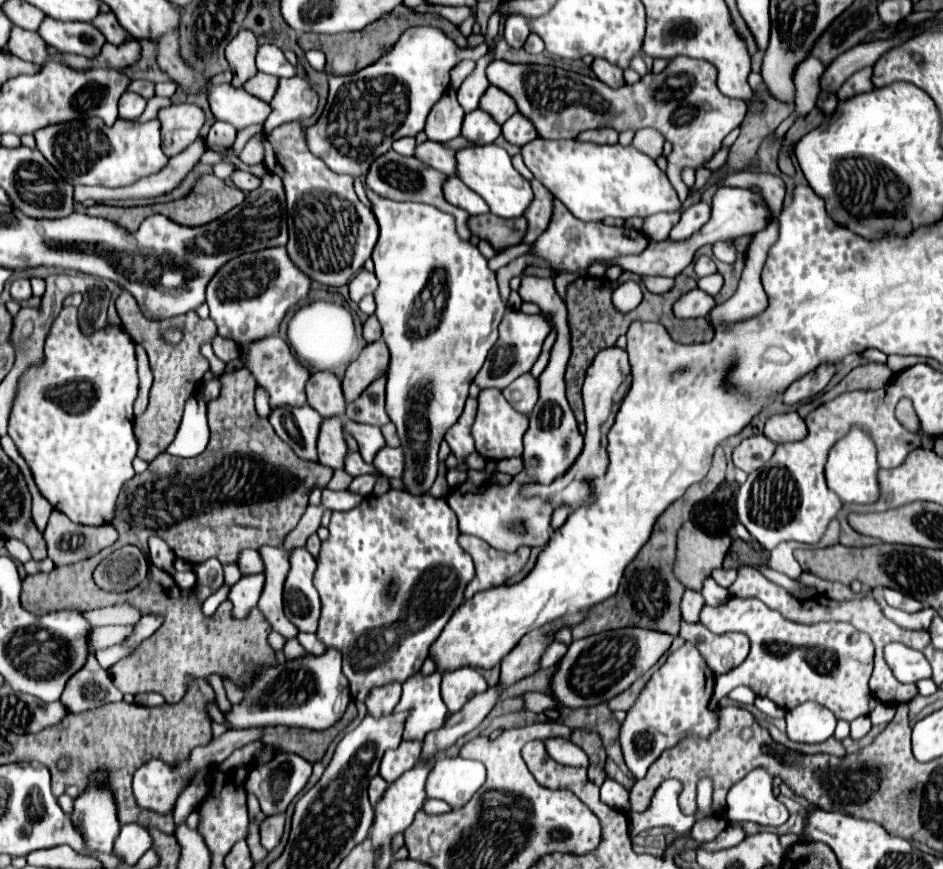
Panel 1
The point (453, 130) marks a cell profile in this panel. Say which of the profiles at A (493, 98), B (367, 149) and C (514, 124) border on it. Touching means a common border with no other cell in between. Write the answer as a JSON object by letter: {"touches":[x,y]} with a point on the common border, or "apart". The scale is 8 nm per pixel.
{"A":"apart","B":{"touches":[432,107]},"C":"apart"}

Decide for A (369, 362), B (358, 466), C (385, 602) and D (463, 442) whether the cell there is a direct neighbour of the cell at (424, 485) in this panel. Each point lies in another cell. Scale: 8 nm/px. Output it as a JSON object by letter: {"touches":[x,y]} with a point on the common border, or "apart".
{"A":{"touches":[389,355]},"B":"apart","C":{"touches":[414,493]},"D":{"touches":[458,419]}}

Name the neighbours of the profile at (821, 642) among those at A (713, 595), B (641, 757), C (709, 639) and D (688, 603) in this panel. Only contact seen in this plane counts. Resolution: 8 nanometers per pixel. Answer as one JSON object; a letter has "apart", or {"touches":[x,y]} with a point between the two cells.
{"A":{"touches":[719,605]},"B":{"touches":[714,683]},"C":{"touches":[726,633]},"D":{"touches":[701,612]}}

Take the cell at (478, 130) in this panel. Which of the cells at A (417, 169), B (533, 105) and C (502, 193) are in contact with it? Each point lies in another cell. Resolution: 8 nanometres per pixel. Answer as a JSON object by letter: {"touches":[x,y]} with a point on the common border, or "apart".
{"A":"apart","B":"apart","C":{"touches":[481,146]}}

